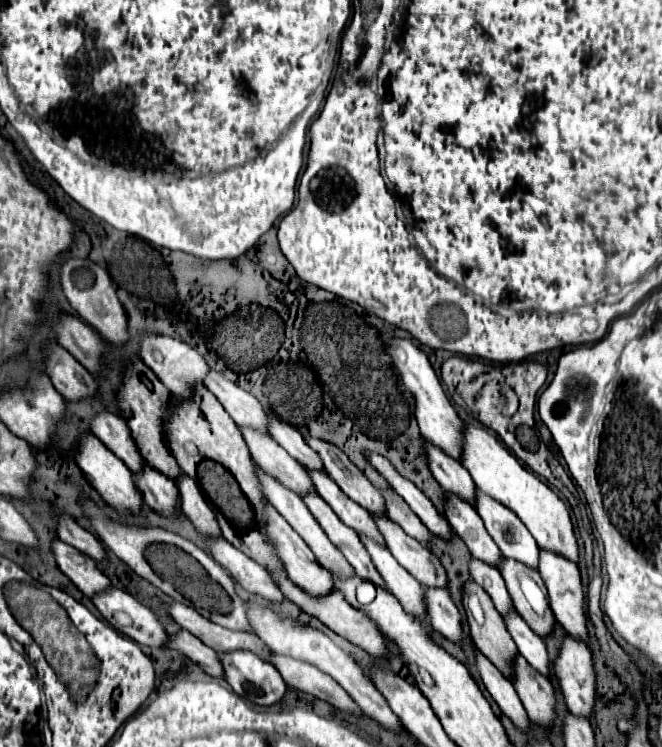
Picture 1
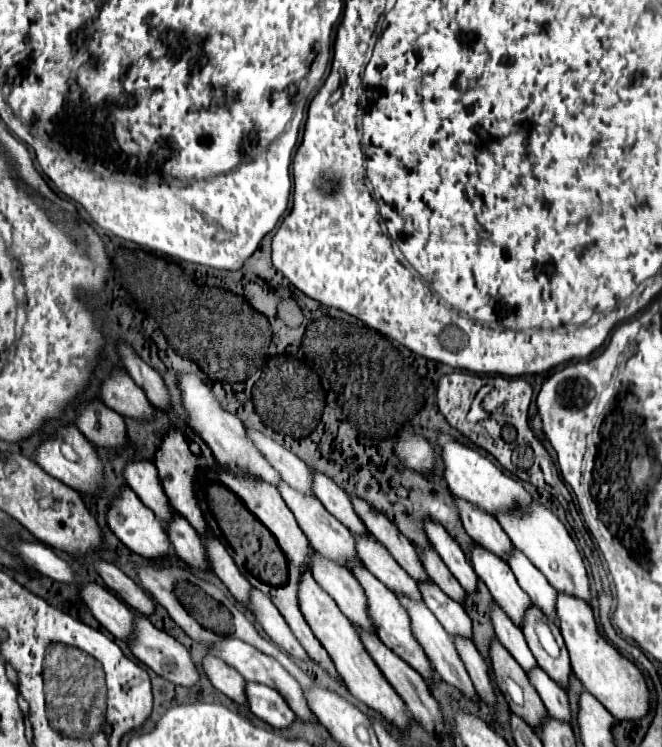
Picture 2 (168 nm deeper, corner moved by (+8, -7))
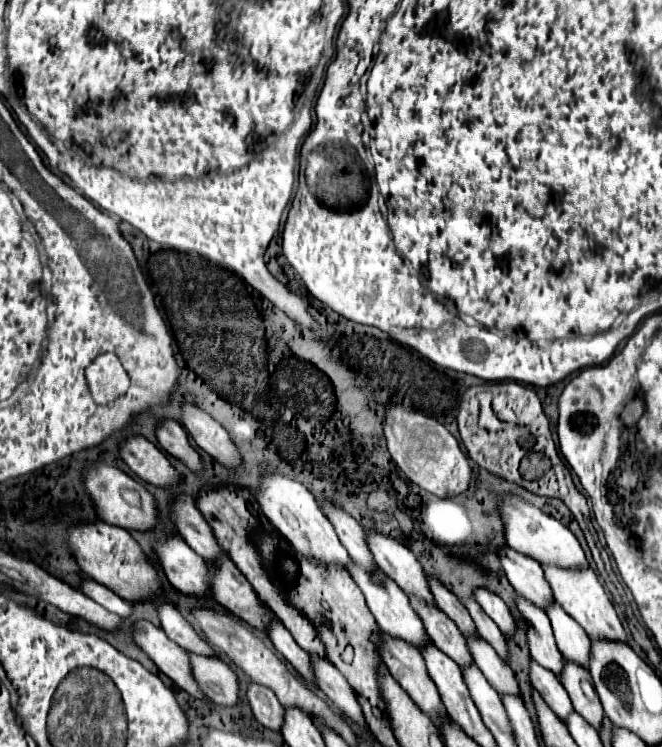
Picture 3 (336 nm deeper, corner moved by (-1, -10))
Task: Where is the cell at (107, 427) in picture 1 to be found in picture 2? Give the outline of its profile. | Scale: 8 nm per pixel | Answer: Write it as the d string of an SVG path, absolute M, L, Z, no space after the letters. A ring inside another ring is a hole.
M148 459L128 461L124 467L124 479L128 487L140 497L140 501L146 507L150 507L156 517L160 517L160 521L168 519L168 511L172 511L172 507L164 495L158 471L152 465L152 461Z

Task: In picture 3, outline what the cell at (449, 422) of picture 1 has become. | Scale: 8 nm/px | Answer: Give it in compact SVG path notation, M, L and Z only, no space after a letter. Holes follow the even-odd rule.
M513 494L499 496L499 500L501 500L501 518L505 522L505 538L509 548L537 560L541 566L561 566L569 570L583 570L589 566L579 540L559 520L543 514L539 508L535 508L529 502L521 502L521 498Z

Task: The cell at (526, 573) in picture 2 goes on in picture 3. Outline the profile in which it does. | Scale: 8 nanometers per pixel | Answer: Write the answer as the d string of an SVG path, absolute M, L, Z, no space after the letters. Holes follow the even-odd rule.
M557 602L549 606L547 616L551 620L559 652L565 656L565 660L575 662L587 670L591 660L591 642L585 630L581 630L581 626L577 626L577 622L573 622L573 618L569 618L569 614L565 614Z

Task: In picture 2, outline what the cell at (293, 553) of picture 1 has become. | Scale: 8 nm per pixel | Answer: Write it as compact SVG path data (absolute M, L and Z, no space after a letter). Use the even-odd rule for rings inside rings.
M304 571L300 575L300 581L298 581L298 605L300 605L300 611L302 611L304 619L306 619L306 623L312 629L312 633L316 635L316 639L322 643L322 647L328 651L330 659L334 661L336 671L342 677L342 681L346 683L346 687L350 689L350 693L356 699L360 699L362 703L366 703L370 709L378 711L396 729L406 727L408 711L404 707L404 701L392 691L392 685L388 681L384 681L384 675L380 673L376 663L370 659L370 655L364 651L352 623L342 615L342 611L338 609L334 599L314 581L310 571Z

